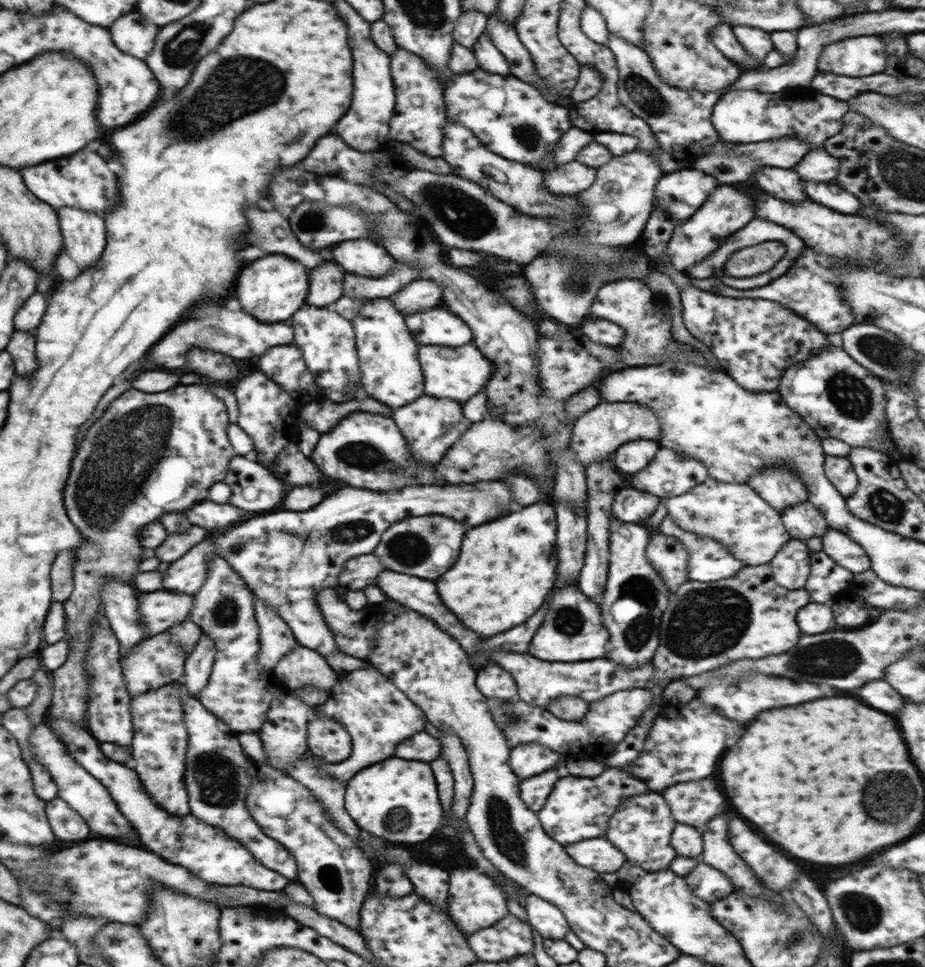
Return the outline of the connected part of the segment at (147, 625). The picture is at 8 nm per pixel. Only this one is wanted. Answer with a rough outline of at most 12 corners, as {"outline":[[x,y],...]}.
{"outline":[[139,593],[148,634],[190,620],[192,595]]}

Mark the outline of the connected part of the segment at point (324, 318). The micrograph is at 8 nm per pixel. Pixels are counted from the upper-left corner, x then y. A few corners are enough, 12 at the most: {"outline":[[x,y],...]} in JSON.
{"outline":[[304,304],[294,346],[322,398],[364,399],[352,321]]}

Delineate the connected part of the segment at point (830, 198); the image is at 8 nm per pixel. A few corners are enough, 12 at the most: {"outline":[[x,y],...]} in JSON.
{"outline":[[806,182],[810,200],[856,215],[860,200],[835,182]]}

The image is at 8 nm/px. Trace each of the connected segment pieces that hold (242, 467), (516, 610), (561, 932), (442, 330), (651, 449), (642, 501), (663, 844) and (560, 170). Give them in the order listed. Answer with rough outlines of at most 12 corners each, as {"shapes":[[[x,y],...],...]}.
{"shapes":[[[236,454],[224,483],[228,503],[272,510],[284,482],[251,456]],[[542,502],[468,530],[434,580],[482,636],[524,624],[556,585]],[[527,894],[530,926],[542,938],[564,939],[570,930],[564,913]],[[440,305],[408,314],[419,345],[462,346],[470,327]],[[654,440],[624,442],[612,454],[622,474],[636,474],[652,462]],[[626,487],[611,511],[622,522],[652,516],[659,496]],[[662,793],[622,802],[604,838],[650,871],[677,857]],[[576,160],[543,171],[544,189],[577,195],[596,170]]]}

